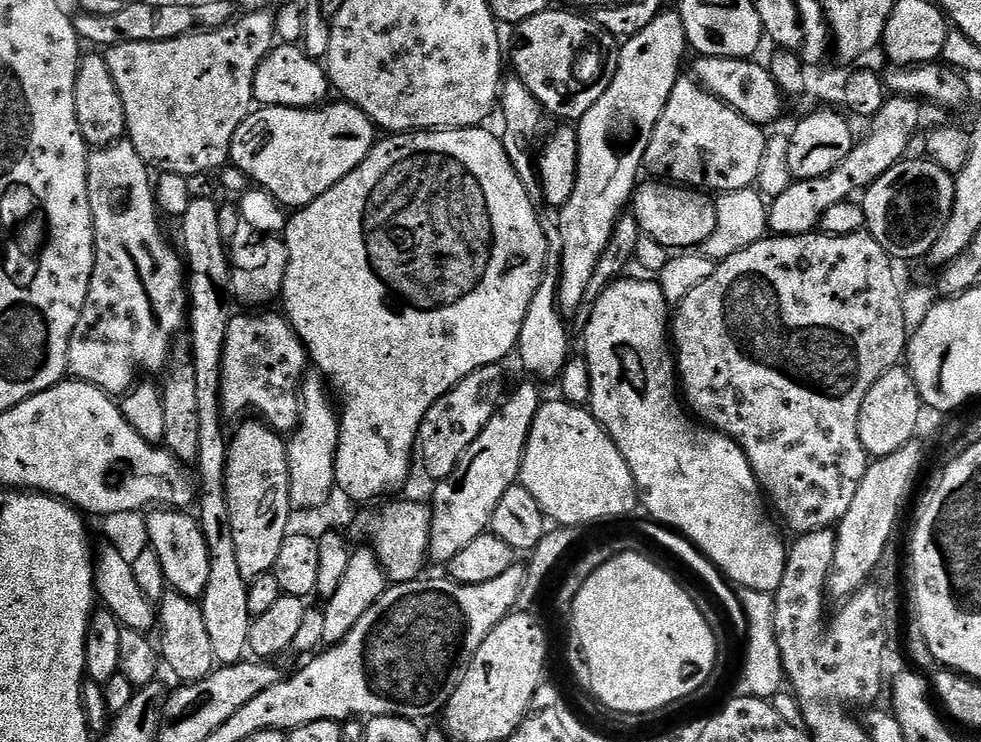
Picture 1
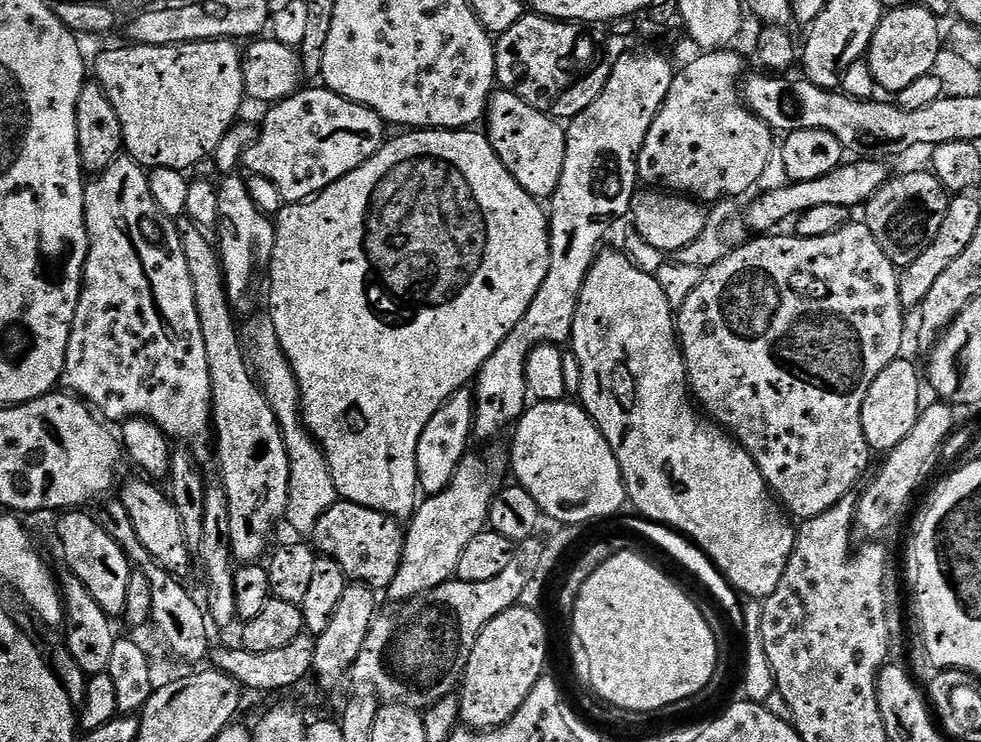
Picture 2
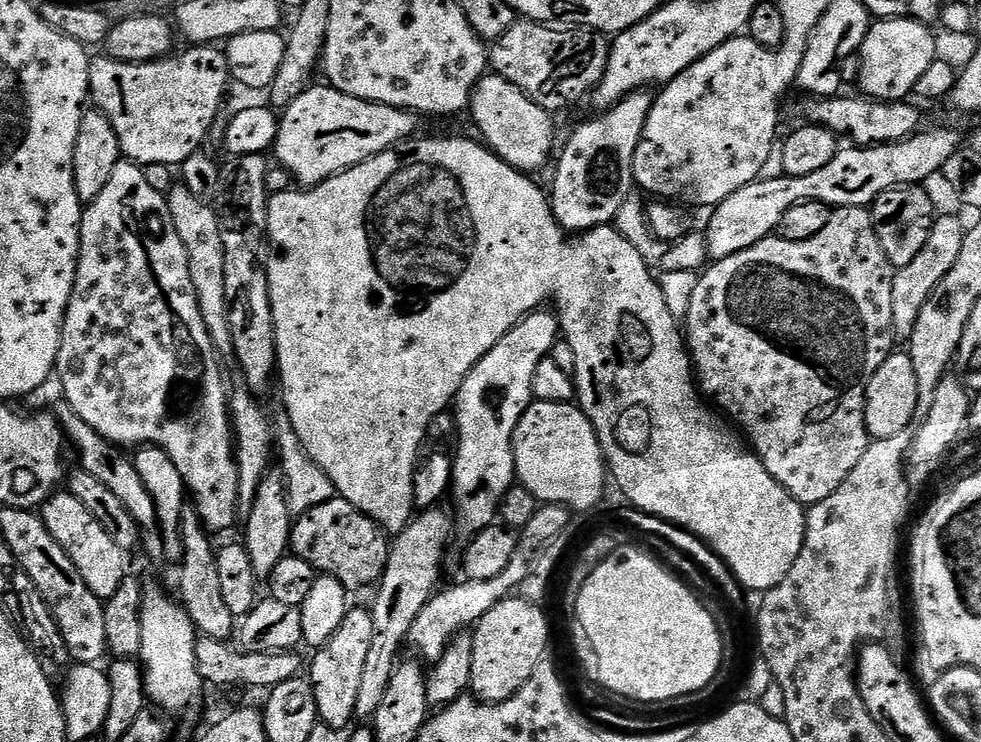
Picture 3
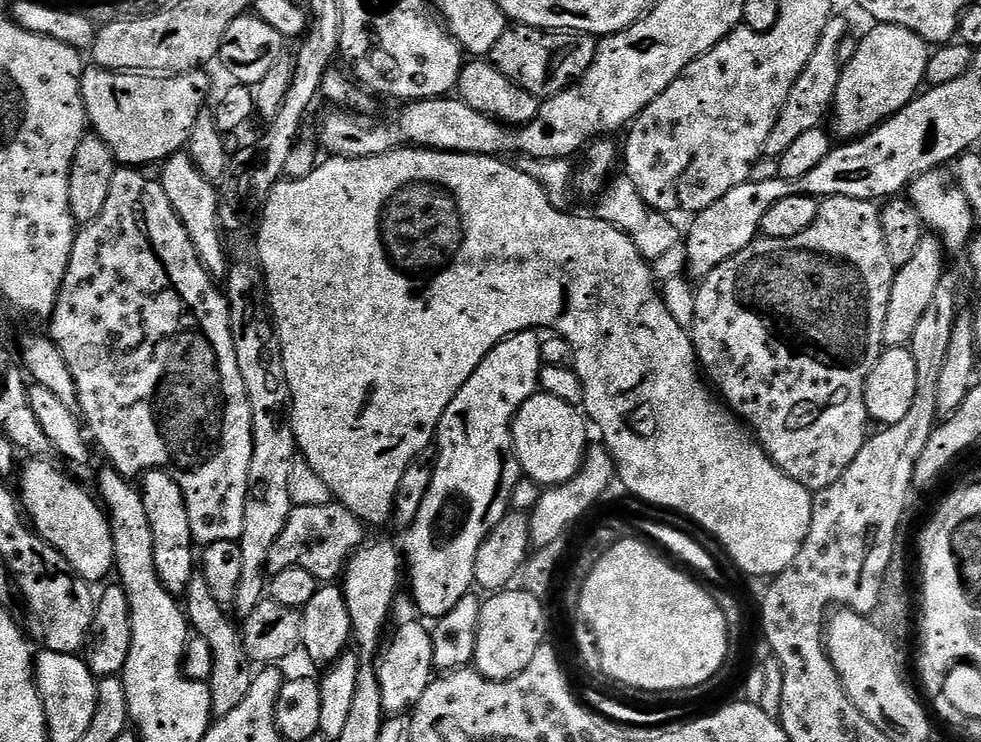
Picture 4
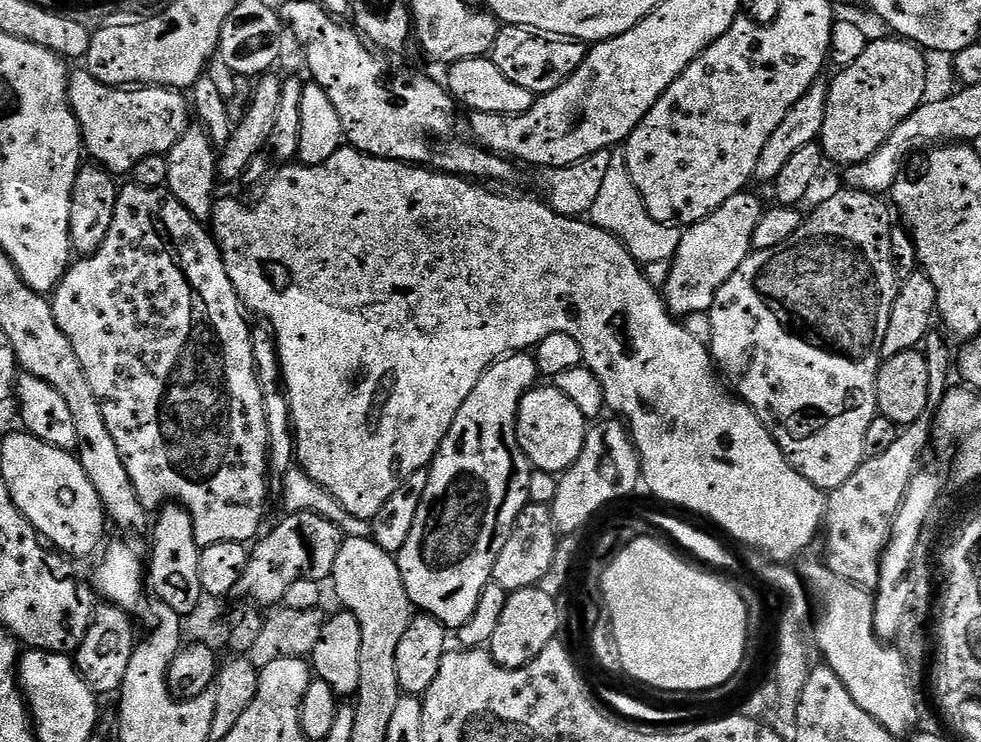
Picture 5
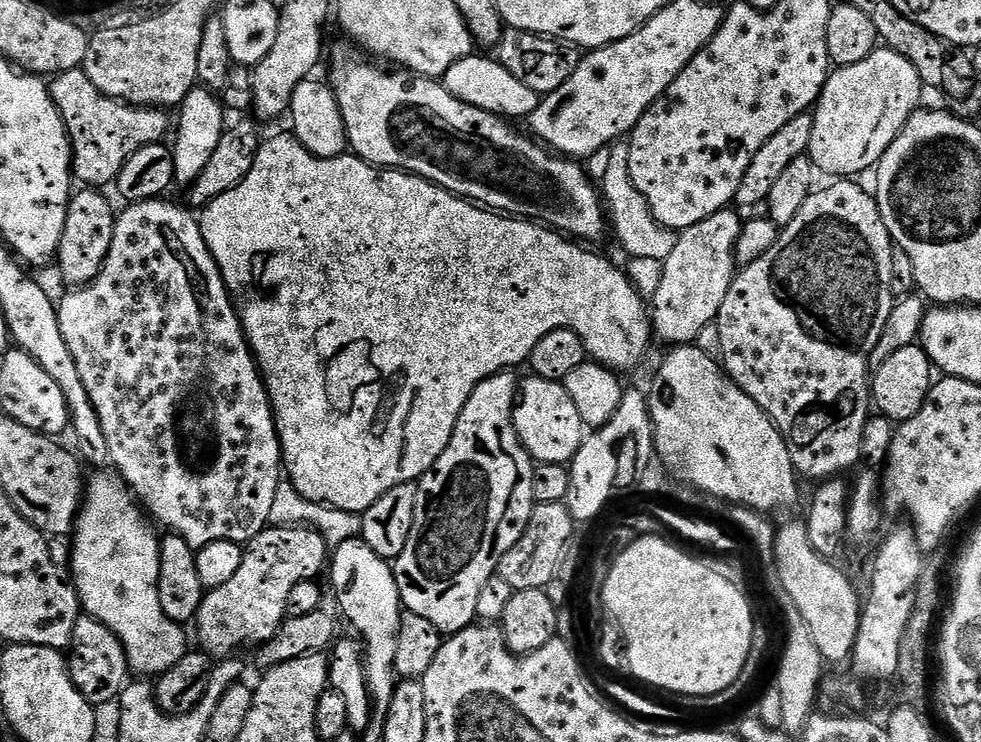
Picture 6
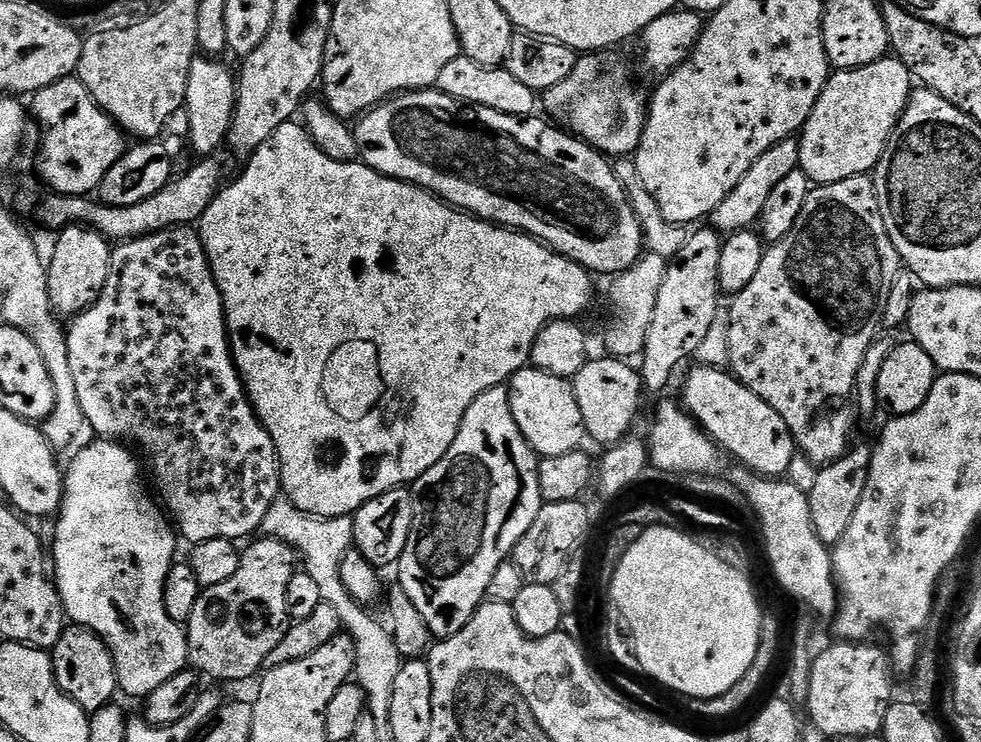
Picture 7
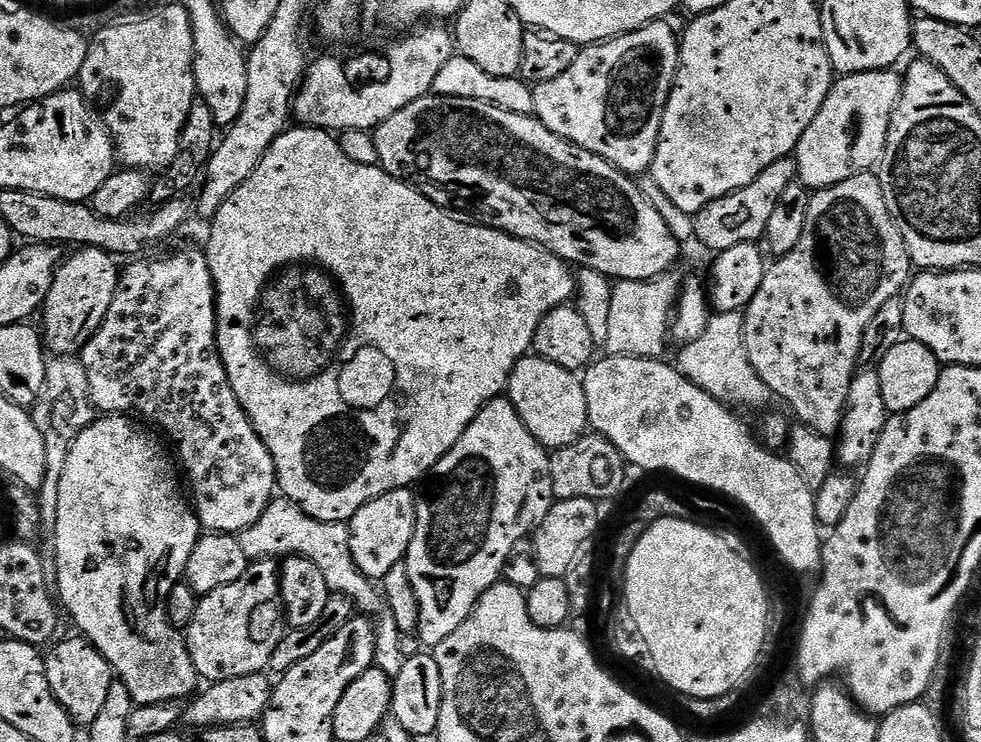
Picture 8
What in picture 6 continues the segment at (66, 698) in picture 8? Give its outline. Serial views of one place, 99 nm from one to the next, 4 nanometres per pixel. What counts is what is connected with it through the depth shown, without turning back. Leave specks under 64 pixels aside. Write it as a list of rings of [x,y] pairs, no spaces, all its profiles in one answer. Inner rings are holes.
[[[87,614],[81,615],[80,621],[74,626],[72,642],[66,652],[68,673],[74,686],[94,706],[108,704],[117,699],[124,690],[124,685],[129,683],[130,669],[126,650],[115,634],[103,624],[101,620]]]

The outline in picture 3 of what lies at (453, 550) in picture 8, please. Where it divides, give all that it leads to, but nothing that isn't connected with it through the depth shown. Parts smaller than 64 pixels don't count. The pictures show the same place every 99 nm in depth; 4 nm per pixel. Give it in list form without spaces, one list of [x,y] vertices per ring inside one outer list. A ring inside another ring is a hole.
[[[537,310],[525,316],[523,320],[513,326],[494,346],[480,359],[470,370],[470,374],[462,382],[460,393],[454,401],[456,408],[456,432],[460,437],[456,440],[456,452],[452,456],[452,482],[450,485],[450,497],[456,503],[454,520],[465,532],[465,537],[471,538],[483,528],[491,528],[497,523],[500,514],[502,498],[514,486],[516,480],[516,463],[514,462],[514,450],[512,439],[514,430],[526,414],[526,410],[534,403],[532,383],[534,382],[534,370],[538,370],[538,362],[545,359],[551,353],[552,347],[562,336],[562,324],[557,313]]]

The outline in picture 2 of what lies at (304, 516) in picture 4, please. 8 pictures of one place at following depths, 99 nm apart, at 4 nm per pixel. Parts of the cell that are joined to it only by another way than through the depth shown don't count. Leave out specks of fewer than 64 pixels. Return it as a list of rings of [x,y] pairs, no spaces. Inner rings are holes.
[[[337,499],[336,504],[330,506],[330,510],[326,510],[326,514],[322,514],[322,518],[318,518],[318,522],[312,527],[310,540],[319,555],[334,558],[334,562],[342,566],[349,581],[367,584],[373,590],[386,590],[390,582],[394,582],[394,574],[398,574],[398,566],[402,562],[404,533],[401,521],[395,516],[387,516],[366,506],[358,506],[349,500]]]

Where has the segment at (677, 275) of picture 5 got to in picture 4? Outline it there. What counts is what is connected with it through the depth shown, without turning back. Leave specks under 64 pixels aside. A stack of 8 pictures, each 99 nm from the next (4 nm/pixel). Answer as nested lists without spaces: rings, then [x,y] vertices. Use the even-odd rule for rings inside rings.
[[[756,178],[742,186],[734,186],[734,190],[718,198],[714,206],[706,206],[706,210],[695,213],[696,225],[693,226],[688,240],[686,236],[687,271],[700,276],[699,278],[707,278],[716,269],[747,253],[757,237],[761,235],[762,220],[766,218],[771,207],[779,200],[793,195],[793,192],[793,185],[787,180]]]

